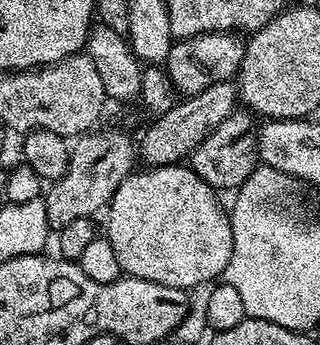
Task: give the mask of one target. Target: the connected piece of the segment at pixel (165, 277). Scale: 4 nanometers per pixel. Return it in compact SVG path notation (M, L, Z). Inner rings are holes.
M166 164L147 170L149 172L137 171L120 183L106 214L106 236L114 246L121 269L129 276L158 282L167 288L196 290L207 280L215 281L232 257L232 221L229 213L220 209L217 193L188 166Z

